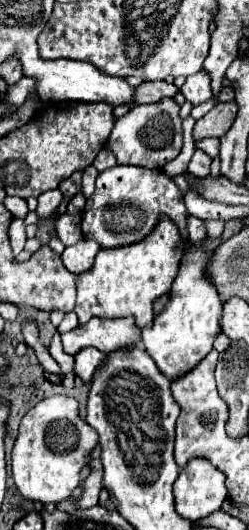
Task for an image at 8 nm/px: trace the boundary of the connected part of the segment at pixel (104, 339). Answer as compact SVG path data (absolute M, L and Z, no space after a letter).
M93 317L87 325L79 325L61 335L63 349L75 355L83 347L97 347L103 353L111 353L123 345L135 345L141 341L141 329L135 325L135 317L101 319Z

